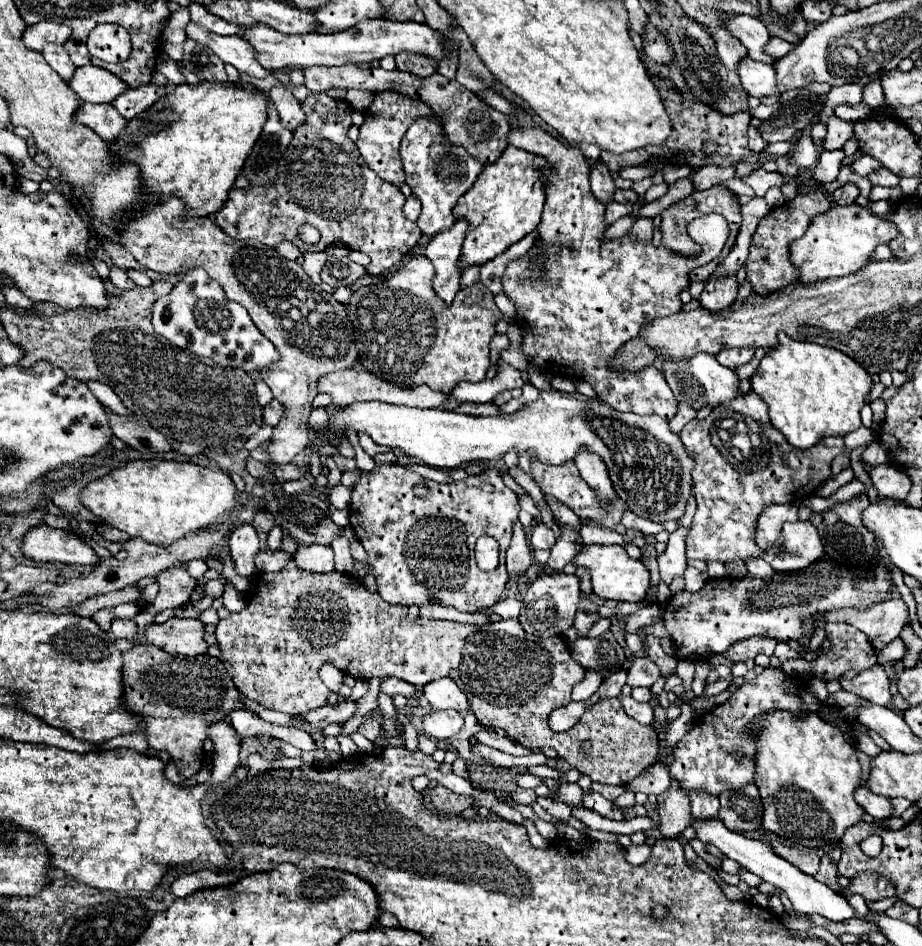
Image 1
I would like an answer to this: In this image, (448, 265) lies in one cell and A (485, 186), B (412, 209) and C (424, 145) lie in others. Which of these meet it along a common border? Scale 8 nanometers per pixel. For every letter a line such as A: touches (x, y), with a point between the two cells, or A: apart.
A: touches (463, 240)
B: apart
C: touches (445, 230)

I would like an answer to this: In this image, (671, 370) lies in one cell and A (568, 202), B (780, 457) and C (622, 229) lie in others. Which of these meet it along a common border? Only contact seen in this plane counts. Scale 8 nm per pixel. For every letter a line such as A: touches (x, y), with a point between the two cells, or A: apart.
A: touches (670, 388)
B: touches (728, 402)
C: apart

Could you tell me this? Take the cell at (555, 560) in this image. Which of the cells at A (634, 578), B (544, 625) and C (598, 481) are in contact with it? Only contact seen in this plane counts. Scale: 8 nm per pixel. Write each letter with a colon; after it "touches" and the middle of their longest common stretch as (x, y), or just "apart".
A: touches (576, 555)
B: touches (554, 572)
C: apart

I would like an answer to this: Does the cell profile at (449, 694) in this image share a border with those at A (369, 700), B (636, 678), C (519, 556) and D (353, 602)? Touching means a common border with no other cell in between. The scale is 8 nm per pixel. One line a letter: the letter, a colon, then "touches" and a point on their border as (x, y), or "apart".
A: apart
B: apart
C: apart
D: touches (455, 683)

